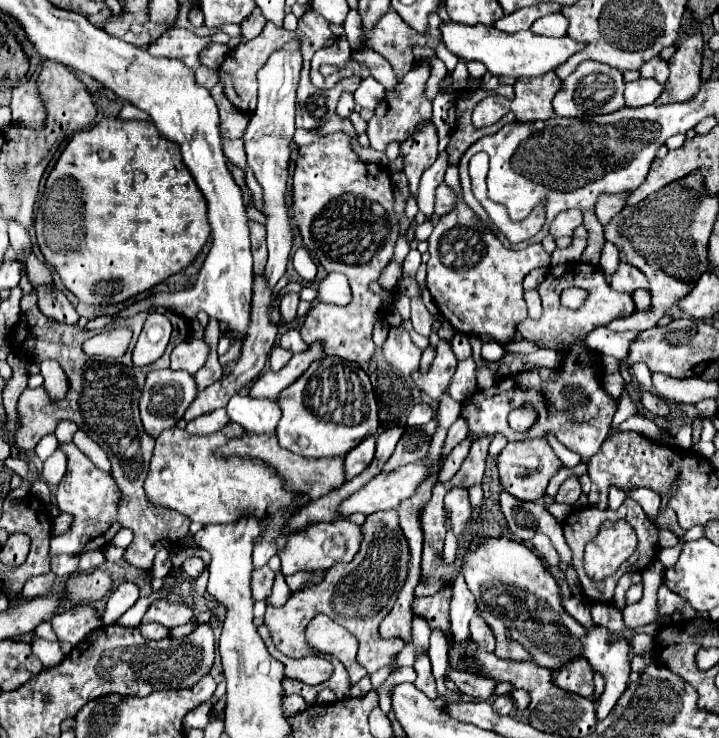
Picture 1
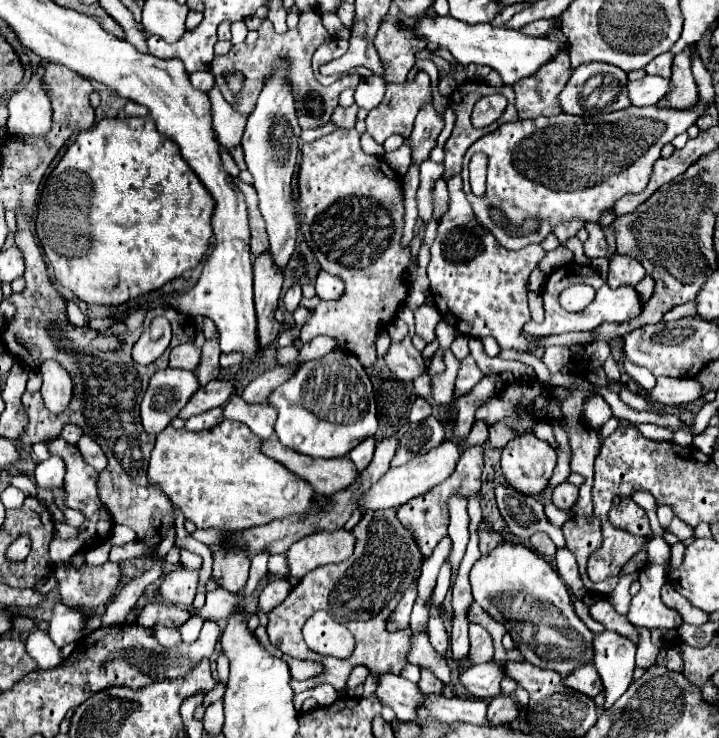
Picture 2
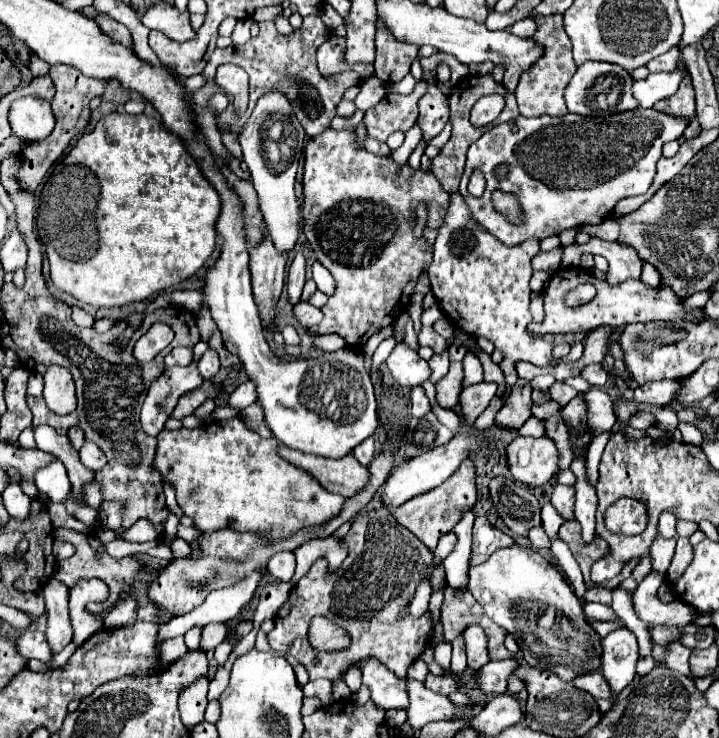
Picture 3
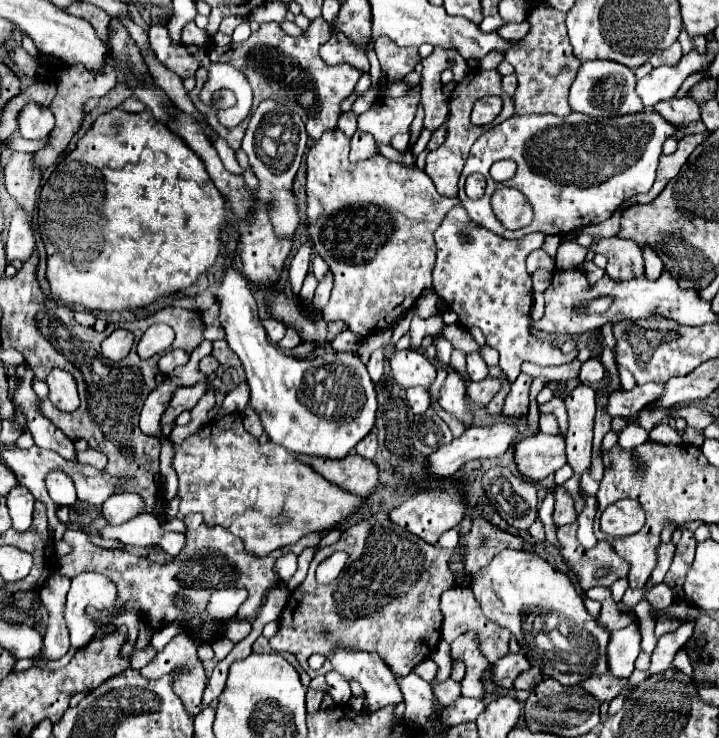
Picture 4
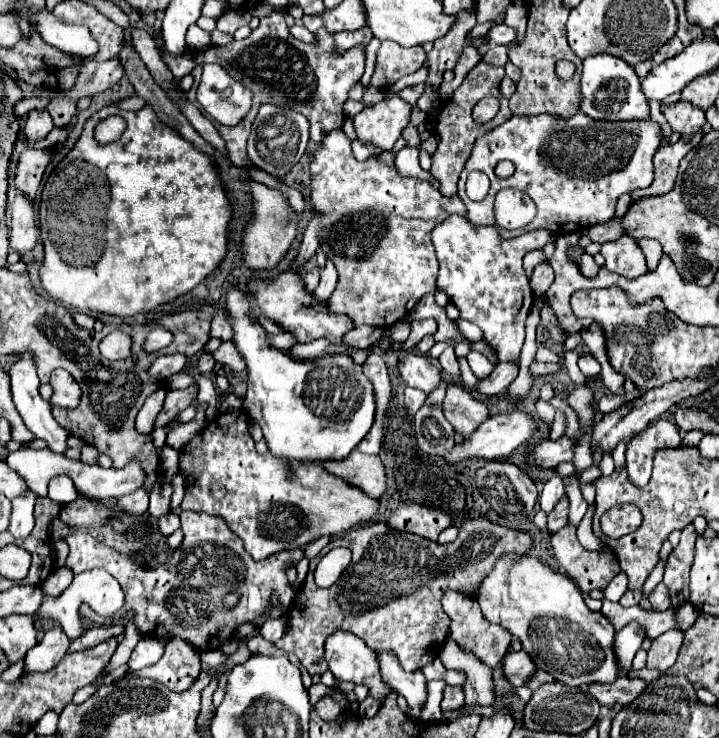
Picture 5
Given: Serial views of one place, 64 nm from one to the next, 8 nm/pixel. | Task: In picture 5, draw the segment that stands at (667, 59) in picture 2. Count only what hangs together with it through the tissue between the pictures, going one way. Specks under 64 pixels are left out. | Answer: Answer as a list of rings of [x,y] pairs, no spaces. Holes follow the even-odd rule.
[[[674,36],[674,38],[670,38],[670,40],[668,40],[660,50],[658,50],[652,58],[654,58],[654,62],[656,62],[656,64],[660,64],[660,62],[662,62],[662,60],[666,60],[668,56],[674,56],[676,52],[680,52],[680,48],[684,48],[684,44],[680,42],[680,38],[678,38],[678,36]]]

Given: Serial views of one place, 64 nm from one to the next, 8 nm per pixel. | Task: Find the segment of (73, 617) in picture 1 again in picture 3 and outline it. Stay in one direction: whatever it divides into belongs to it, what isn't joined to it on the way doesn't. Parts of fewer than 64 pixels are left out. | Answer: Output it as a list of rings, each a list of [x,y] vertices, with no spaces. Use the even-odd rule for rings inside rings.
[[[52,578],[44,586],[44,600],[46,600],[46,616],[48,616],[48,628],[46,628],[46,640],[54,654],[62,652],[70,640],[72,640],[72,626],[68,618],[68,586],[60,580]]]

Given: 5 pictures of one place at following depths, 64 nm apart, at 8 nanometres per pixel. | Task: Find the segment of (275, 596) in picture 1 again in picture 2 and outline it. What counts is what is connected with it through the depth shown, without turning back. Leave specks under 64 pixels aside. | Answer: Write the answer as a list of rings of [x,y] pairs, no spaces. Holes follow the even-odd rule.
[[[274,578],[274,580],[270,580],[270,582],[262,588],[262,592],[260,592],[258,610],[260,610],[262,614],[268,614],[272,608],[276,608],[276,606],[288,596],[290,590],[292,590],[292,586],[290,586],[288,580],[284,580],[284,578]]]

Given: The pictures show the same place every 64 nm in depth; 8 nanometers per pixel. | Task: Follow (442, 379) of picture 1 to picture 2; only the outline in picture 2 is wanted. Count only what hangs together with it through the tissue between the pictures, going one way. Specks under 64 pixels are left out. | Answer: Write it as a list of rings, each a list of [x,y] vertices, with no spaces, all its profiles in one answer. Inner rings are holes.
[[[450,350],[444,354],[444,362],[446,362],[446,372],[432,378],[432,398],[442,406],[450,406],[454,402],[454,384],[460,362],[452,356]]]

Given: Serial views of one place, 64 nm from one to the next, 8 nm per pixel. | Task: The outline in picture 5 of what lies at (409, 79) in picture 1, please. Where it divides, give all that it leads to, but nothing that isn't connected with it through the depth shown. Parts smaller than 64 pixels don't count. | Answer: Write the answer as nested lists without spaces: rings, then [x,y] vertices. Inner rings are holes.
[[[394,96],[388,102],[378,102],[376,106],[362,110],[354,116],[358,140],[370,142],[382,150],[392,150],[394,142],[400,138],[402,128],[410,120],[410,110],[412,104],[404,102],[400,96]]]

